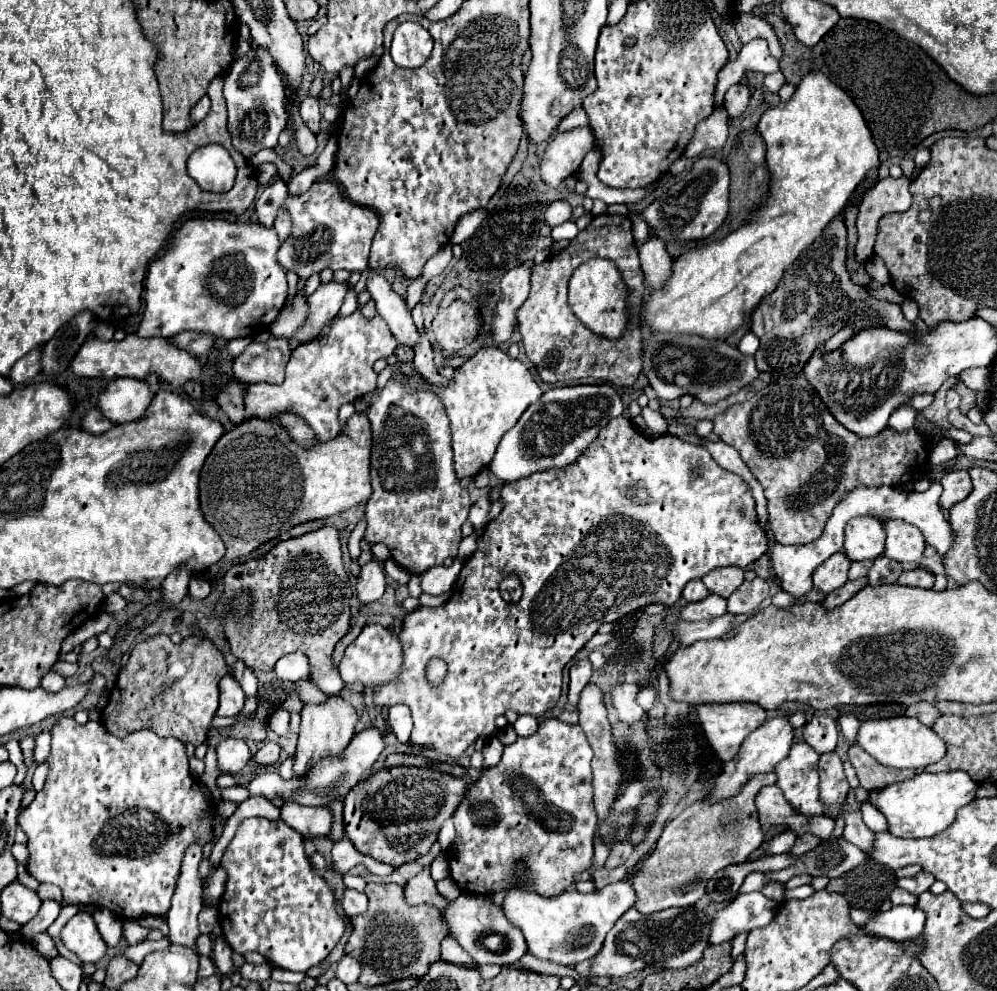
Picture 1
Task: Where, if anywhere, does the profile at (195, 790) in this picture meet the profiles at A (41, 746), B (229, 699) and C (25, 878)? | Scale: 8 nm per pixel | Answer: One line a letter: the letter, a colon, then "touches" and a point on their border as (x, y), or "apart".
A: touches (50, 746)
B: apart
C: touches (32, 875)

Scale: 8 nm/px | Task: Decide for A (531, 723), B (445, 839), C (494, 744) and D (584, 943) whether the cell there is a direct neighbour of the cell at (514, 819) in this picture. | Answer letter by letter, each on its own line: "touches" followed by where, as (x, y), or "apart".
A: touches (531, 734)
B: touches (455, 835)
C: touches (498, 761)
D: touches (534, 891)

